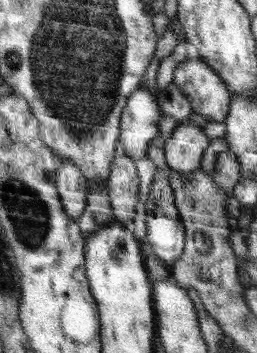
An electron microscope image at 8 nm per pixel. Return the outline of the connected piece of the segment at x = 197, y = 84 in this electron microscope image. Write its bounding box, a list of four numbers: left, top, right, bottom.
[173,58,232,123]

